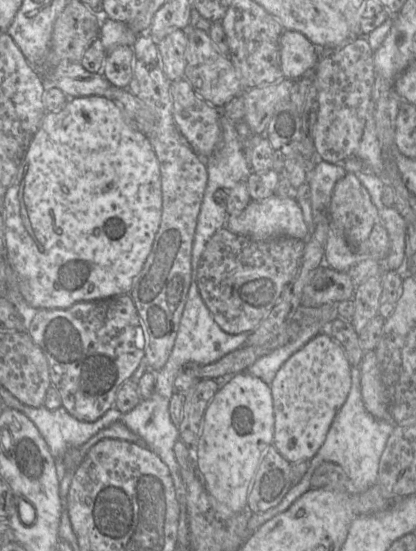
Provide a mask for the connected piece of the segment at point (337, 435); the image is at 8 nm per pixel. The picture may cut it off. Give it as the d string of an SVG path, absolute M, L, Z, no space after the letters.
M351 366L351 389L349 395L335 416L325 442L316 455L308 461L307 472L298 483L290 488L277 506L262 513L251 513L247 523L249 532L253 534L262 524L275 515L286 511L302 494L310 490L310 480L313 472L325 461L337 463L344 469L351 482L351 494L362 493L378 483L379 462L396 425L396 423L388 423L374 417L366 409L362 398L360 369L358 366Z

